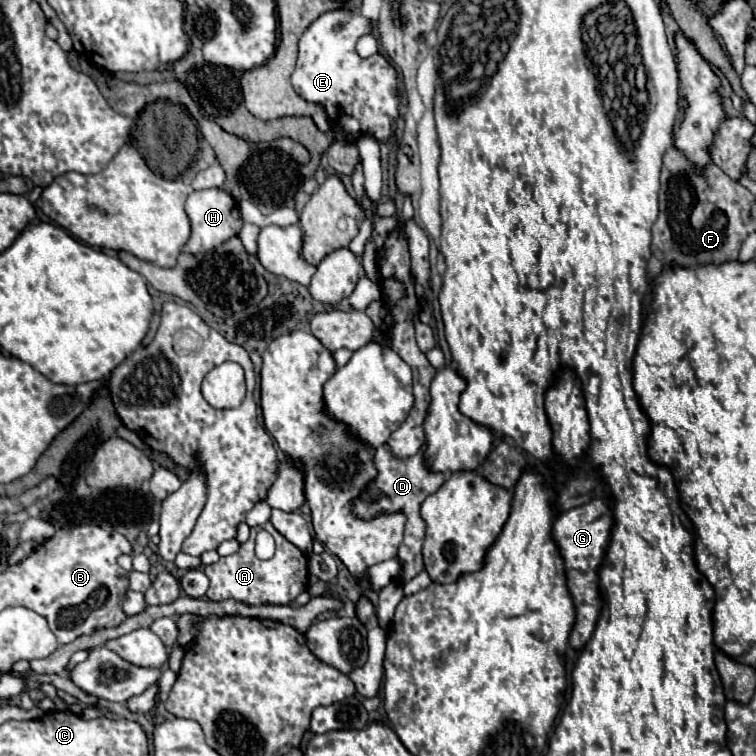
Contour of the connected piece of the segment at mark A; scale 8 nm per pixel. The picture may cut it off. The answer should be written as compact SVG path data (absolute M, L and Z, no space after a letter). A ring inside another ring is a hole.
M265 523L261 527L251 529L251 537L245 543L241 543L237 553L229 555L229 557L221 557L213 565L207 565L205 575L209 577L209 589L205 595L211 601L235 599L245 605L289 605L295 601L295 597L299 593L303 593L307 589L309 571L307 571L307 555L301 553L293 543L289 543L271 523ZM259 529L265 529L275 537L277 551L267 561L257 559L257 555L253 551L255 535Z

